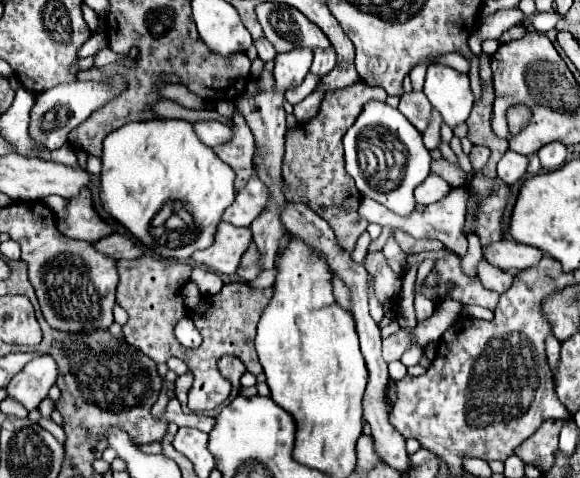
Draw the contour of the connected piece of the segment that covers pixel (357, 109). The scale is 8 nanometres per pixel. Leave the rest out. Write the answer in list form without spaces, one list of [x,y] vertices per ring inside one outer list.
[[[357,82],[355,86],[349,86],[345,90],[327,92],[319,114],[309,120],[307,124],[299,124],[291,134],[285,138],[285,156],[283,156],[283,180],[289,188],[285,194],[291,202],[305,202],[311,206],[321,218],[325,218],[337,240],[339,246],[347,252],[355,248],[355,242],[361,232],[365,232],[367,222],[361,220],[357,214],[361,194],[357,194],[357,188],[353,186],[353,180],[345,172],[345,160],[341,150],[341,138],[345,136],[345,130],[353,126],[353,122],[359,118],[365,102],[369,100],[387,100],[387,92],[383,88],[367,86],[365,82]]]

